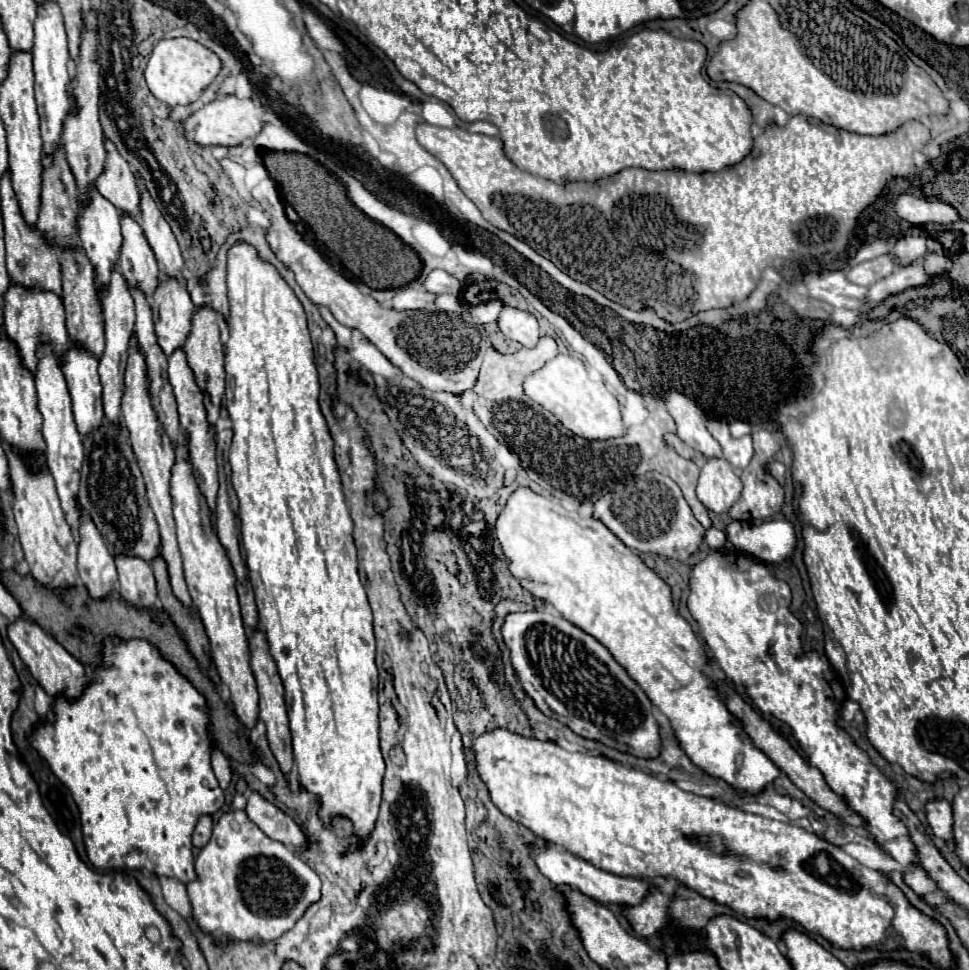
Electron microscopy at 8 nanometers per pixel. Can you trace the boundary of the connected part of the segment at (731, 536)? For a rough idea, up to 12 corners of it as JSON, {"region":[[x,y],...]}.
{"region":[[788,521],[726,525],[728,541],[766,563],[792,557]]}

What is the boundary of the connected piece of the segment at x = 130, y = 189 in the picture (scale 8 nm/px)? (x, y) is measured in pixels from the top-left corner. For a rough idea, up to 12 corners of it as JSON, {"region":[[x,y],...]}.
{"region":[[110,139],[96,187],[136,217],[134,173]]}

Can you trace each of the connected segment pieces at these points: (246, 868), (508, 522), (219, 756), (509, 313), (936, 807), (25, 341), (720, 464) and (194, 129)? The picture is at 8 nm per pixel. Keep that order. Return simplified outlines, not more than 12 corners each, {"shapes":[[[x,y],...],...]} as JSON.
{"shapes":[[[226,811],[188,883],[194,921],[272,941],[320,877],[246,811]],[[518,487],[508,567],[596,637],[686,755],[742,793],[780,769],[706,675],[670,587],[592,517]],[[213,749],[211,765],[220,787],[232,779],[229,759]],[[502,307],[498,327],[508,339],[534,347],[540,337],[530,311]],[[926,801],[926,821],[940,839],[952,839],[950,803]],[[10,281],[6,335],[18,341],[34,373],[34,333],[66,349],[62,297]],[[708,459],[696,495],[724,513],[742,493],[726,459]],[[224,95],[184,121],[198,145],[240,145],[264,125],[254,99]]]}

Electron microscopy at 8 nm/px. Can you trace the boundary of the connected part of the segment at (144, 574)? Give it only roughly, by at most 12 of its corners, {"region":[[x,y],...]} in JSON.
{"region":[[114,555],[118,593],[134,607],[158,601],[152,565]]}

